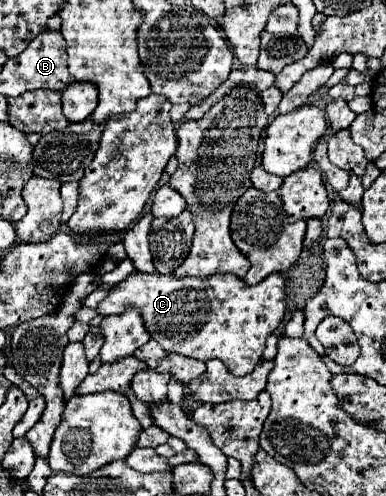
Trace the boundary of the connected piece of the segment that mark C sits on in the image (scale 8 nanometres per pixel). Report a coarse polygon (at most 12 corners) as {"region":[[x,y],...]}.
{"region":[[134,272],[96,312],[140,310],[166,352],[260,364],[284,276]]}

